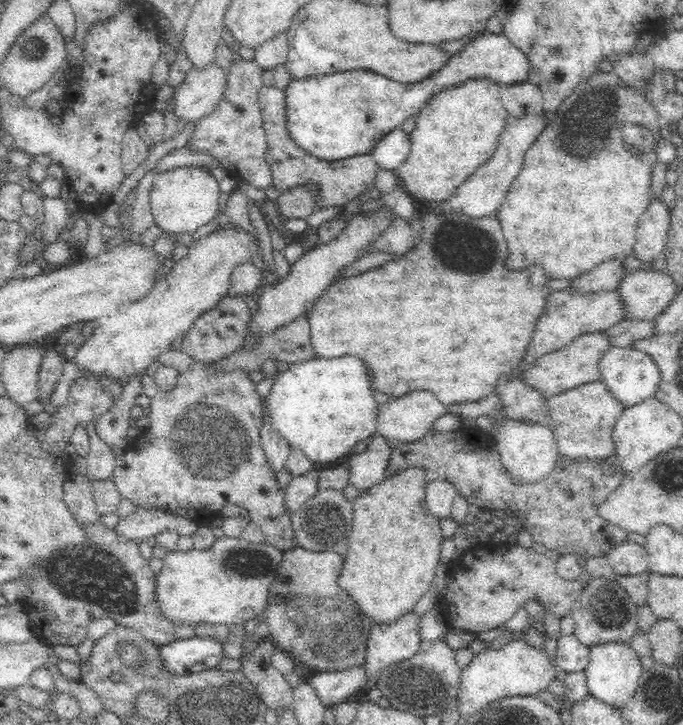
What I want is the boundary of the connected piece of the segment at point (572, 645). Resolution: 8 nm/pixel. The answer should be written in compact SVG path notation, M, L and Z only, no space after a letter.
M560 633L555 656L558 668L566 672L584 671L590 654L590 647L582 644L575 633Z

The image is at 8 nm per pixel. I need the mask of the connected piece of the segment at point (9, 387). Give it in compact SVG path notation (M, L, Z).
M52 338L16 343L10 346L3 360L1 381L5 384L7 397L25 407L36 400L36 387L44 356L53 348Z

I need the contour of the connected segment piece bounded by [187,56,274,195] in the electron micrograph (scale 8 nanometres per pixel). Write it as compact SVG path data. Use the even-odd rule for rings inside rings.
M238 60L228 67L228 88L218 104L196 120L196 128L187 147L193 151L206 150L219 160L227 174L240 174L247 180L250 191L260 194L266 187L274 185L274 173L266 160L267 140L261 108L257 96L263 82L264 68L254 60Z

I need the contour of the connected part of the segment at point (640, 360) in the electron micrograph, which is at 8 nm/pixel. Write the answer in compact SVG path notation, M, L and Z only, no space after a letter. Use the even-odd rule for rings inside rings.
M612 345L612 348L602 356L600 365L602 365L602 380L606 381L610 391L627 405L636 404L636 402L642 402L644 398L655 396L662 382L660 365L642 347Z

